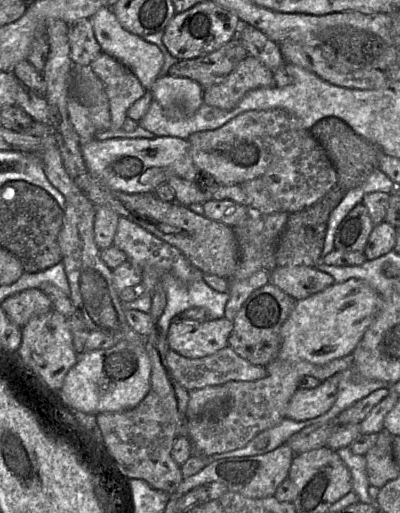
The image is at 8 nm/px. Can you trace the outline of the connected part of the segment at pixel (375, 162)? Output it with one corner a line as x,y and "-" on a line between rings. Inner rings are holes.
334,117
316,122
310,129
312,136
320,143
331,160
336,172
336,185
345,191
360,186
375,169
379,169
382,147
370,141
367,134
357,133
350,126

